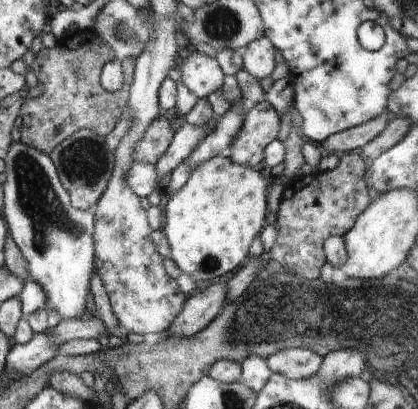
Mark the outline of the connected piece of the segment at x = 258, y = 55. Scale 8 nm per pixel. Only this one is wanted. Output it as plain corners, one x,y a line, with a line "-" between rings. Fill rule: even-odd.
260,36
239,49
243,59
243,68
256,79
270,76
276,67
277,49
266,36

